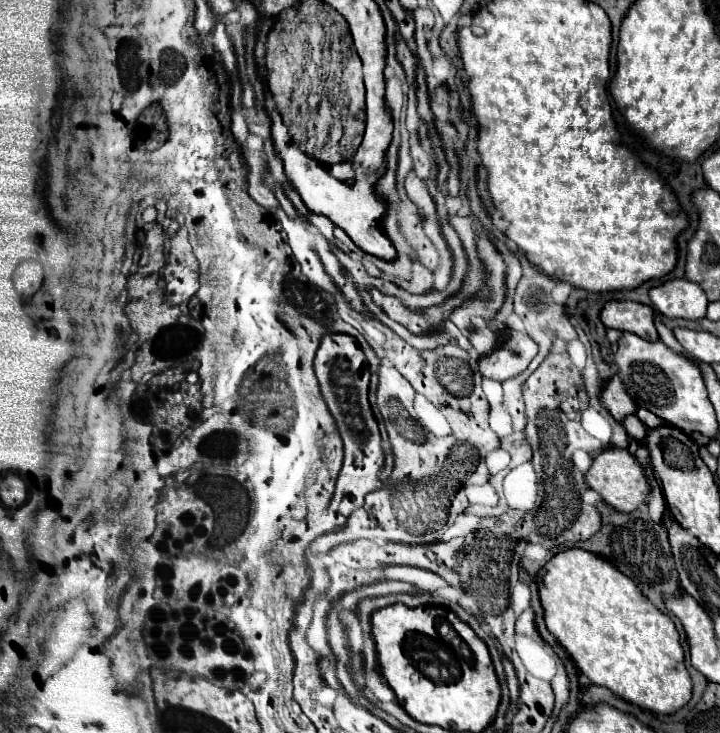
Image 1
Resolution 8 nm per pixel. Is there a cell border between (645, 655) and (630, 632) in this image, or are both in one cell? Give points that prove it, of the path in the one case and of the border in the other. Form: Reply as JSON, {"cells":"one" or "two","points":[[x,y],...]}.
{"cells":"one","points":[[646,652]]}

